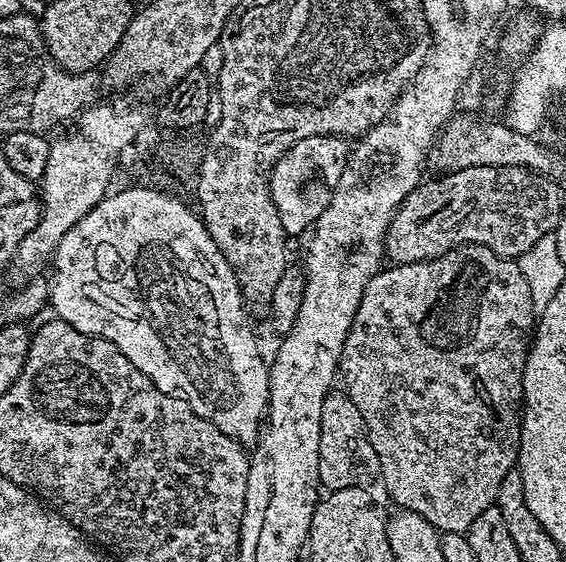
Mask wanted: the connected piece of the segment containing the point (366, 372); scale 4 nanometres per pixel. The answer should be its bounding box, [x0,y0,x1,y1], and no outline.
[339,243,537,535]

